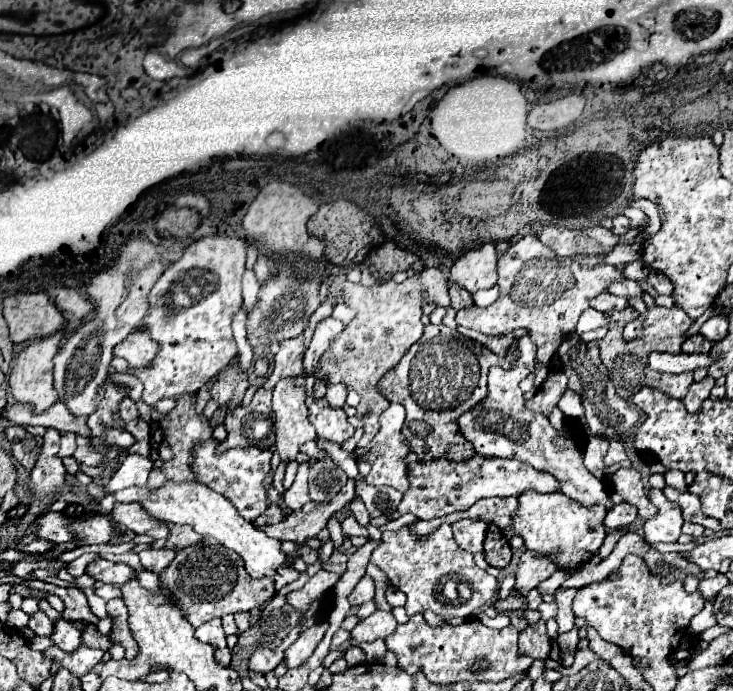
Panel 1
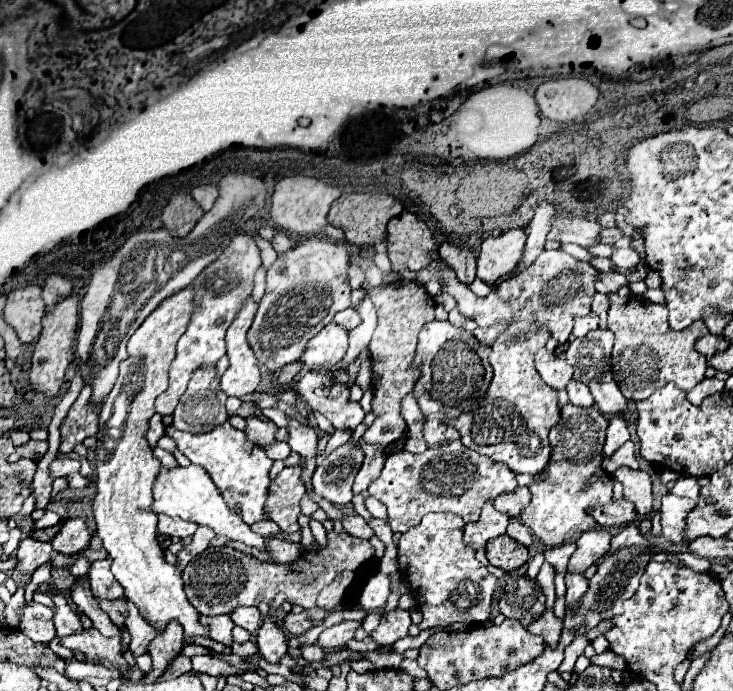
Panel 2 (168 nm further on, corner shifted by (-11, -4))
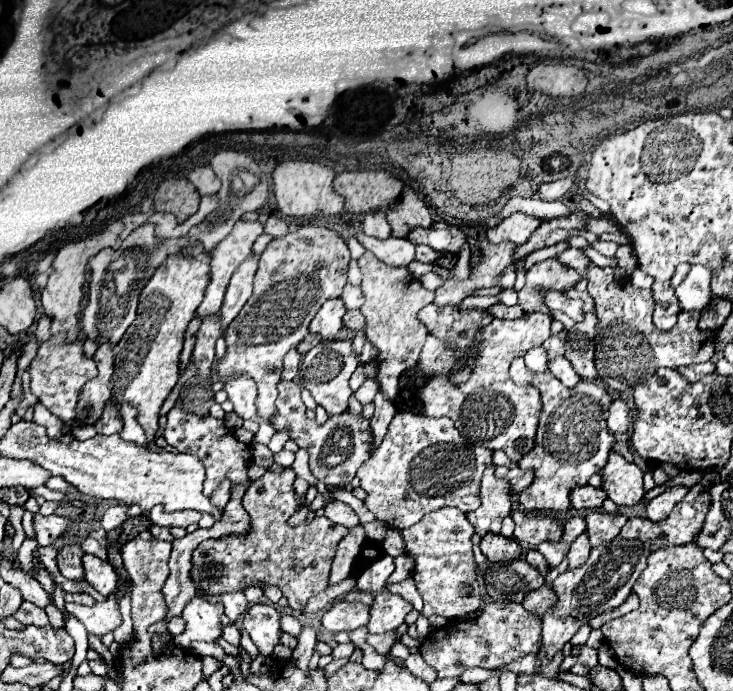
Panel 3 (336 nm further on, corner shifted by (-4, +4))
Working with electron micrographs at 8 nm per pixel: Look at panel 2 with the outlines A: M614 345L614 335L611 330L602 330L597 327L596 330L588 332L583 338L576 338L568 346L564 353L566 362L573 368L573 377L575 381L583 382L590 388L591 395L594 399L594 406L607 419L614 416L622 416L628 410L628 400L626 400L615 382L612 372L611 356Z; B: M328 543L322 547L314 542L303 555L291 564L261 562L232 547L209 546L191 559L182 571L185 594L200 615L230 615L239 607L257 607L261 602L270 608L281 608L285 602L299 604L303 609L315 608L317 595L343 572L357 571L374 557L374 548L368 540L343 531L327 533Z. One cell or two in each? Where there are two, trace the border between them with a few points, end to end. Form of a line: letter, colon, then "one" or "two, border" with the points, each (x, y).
A: one
B: one

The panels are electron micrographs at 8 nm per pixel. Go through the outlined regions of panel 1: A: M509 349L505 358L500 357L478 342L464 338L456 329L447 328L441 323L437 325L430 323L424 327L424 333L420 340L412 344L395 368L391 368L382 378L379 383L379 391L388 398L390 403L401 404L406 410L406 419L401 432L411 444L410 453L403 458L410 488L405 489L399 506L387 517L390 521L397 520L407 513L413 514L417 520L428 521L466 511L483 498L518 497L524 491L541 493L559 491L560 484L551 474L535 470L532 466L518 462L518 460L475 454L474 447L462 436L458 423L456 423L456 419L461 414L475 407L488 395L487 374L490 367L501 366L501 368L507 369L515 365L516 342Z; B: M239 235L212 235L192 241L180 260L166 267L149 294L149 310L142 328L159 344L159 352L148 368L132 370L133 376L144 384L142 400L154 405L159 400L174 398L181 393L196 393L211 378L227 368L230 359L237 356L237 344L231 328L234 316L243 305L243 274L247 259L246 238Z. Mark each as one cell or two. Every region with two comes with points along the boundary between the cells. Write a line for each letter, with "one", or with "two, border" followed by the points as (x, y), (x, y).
A: two, border (411, 451), (421, 459), (432, 459), (443, 455), (454, 461), (466, 459), (474, 452)
B: one

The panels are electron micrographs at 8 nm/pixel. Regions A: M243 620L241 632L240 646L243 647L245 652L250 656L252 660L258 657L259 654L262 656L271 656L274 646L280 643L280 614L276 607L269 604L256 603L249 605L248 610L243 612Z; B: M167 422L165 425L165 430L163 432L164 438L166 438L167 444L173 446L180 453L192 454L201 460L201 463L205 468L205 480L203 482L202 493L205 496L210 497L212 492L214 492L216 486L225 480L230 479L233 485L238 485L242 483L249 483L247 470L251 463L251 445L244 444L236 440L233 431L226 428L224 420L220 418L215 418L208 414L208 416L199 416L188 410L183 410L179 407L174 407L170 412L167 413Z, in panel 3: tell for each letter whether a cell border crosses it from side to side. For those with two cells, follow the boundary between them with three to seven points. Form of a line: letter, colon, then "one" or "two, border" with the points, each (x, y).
A: two, border (243, 628), (251, 641), (260, 653)
B: one

